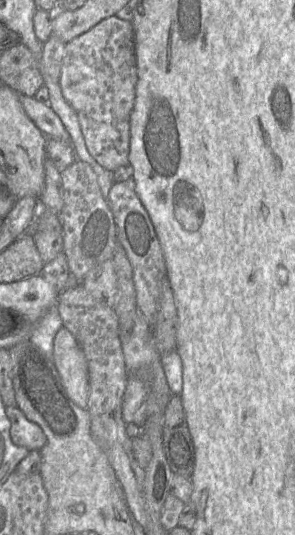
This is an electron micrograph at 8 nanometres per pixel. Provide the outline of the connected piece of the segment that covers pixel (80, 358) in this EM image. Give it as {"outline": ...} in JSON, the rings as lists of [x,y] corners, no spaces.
{"outline":[[[65,326],[60,328],[54,337],[52,358],[68,396],[79,407],[87,408],[87,360],[75,336]]]}

